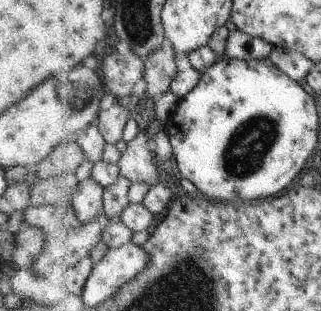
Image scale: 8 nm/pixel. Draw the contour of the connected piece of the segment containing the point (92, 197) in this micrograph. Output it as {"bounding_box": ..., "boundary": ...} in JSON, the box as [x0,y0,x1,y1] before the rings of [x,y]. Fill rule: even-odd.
{"bounding_box":[71,174,107,224],"boundary":[[[84,174],[71,205],[79,223],[88,224],[105,213],[106,190],[107,188],[100,186],[94,178]]]}

